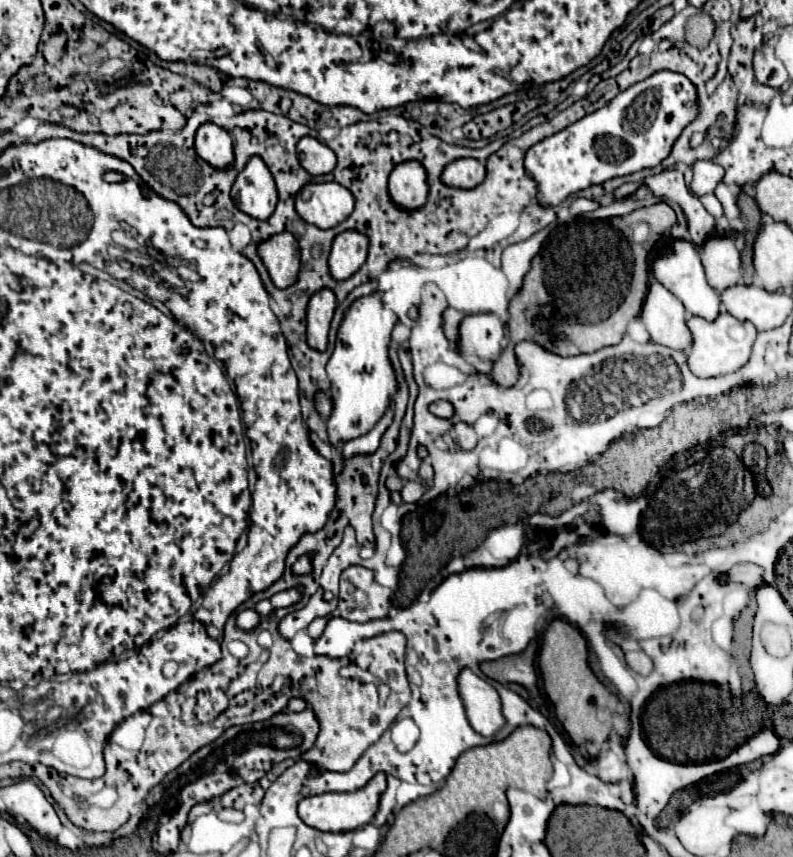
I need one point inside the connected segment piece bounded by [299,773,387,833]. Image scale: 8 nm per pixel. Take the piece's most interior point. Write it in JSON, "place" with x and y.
{"place":[335,812]}

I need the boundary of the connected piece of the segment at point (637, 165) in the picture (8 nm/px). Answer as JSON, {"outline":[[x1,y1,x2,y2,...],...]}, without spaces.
{"outline":[[657,71,645,81,639,81,631,85,629,89,621,91,613,101,609,101,605,107,585,115,577,123,569,125,567,129,539,141,533,145,525,155,525,171,529,177,535,179,539,189,539,203,541,205,559,205,565,201,571,193,577,193,581,189,587,189,591,185,601,185,613,177,623,177,647,167,659,165,663,159,669,157,673,143,685,129,685,125,693,123,697,119,697,89,695,85,681,73,675,71]]}

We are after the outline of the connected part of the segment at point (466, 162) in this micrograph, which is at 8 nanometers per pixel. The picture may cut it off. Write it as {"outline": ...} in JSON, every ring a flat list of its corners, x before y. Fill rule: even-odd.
{"outline":[[457,159,443,169,441,181,453,189,473,189,485,179,485,165,477,159]]}

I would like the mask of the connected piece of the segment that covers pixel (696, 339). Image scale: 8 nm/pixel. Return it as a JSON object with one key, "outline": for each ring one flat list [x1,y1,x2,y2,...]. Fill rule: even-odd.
{"outline":[[721,313,713,323,701,319,701,317,691,317,687,321,691,333,693,333,693,345,689,349,689,369,697,377,721,377,739,371,751,357,751,347,757,337,757,329,747,323,731,317,729,313]]}

